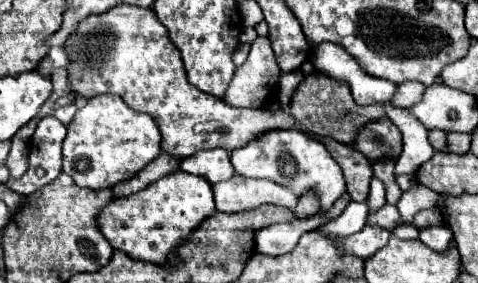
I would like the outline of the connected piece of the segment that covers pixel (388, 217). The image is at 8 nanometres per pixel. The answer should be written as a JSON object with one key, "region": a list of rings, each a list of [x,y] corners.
{"region":[[[384,204],[378,212],[372,212],[372,214],[368,216],[368,222],[370,222],[370,224],[378,224],[378,226],[390,230],[390,232],[392,232],[396,226],[404,224],[398,208],[396,208],[396,206],[390,206],[390,204]]]}

